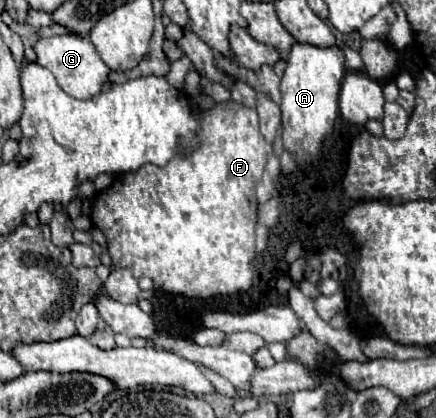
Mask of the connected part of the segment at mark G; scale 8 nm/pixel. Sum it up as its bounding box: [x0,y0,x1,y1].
[34,34,112,100]

